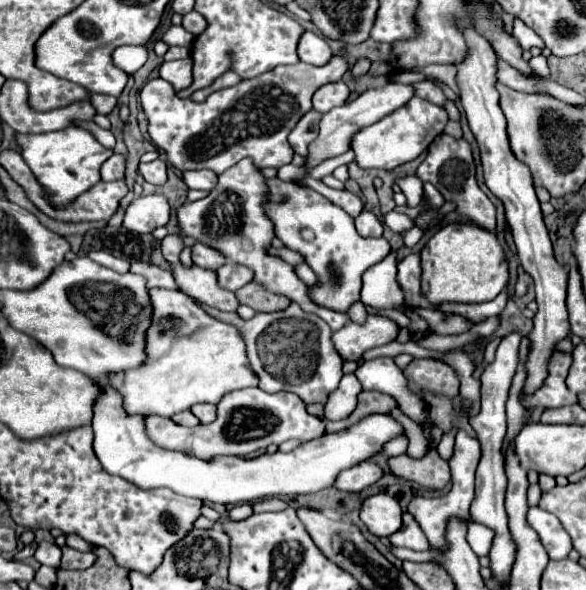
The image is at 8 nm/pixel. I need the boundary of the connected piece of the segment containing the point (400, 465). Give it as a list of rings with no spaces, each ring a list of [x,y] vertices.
[[[432,447],[422,459],[412,459],[406,453],[398,457],[390,457],[388,467],[394,475],[416,481],[418,485],[430,487],[430,489],[444,489],[450,481],[448,463]]]

